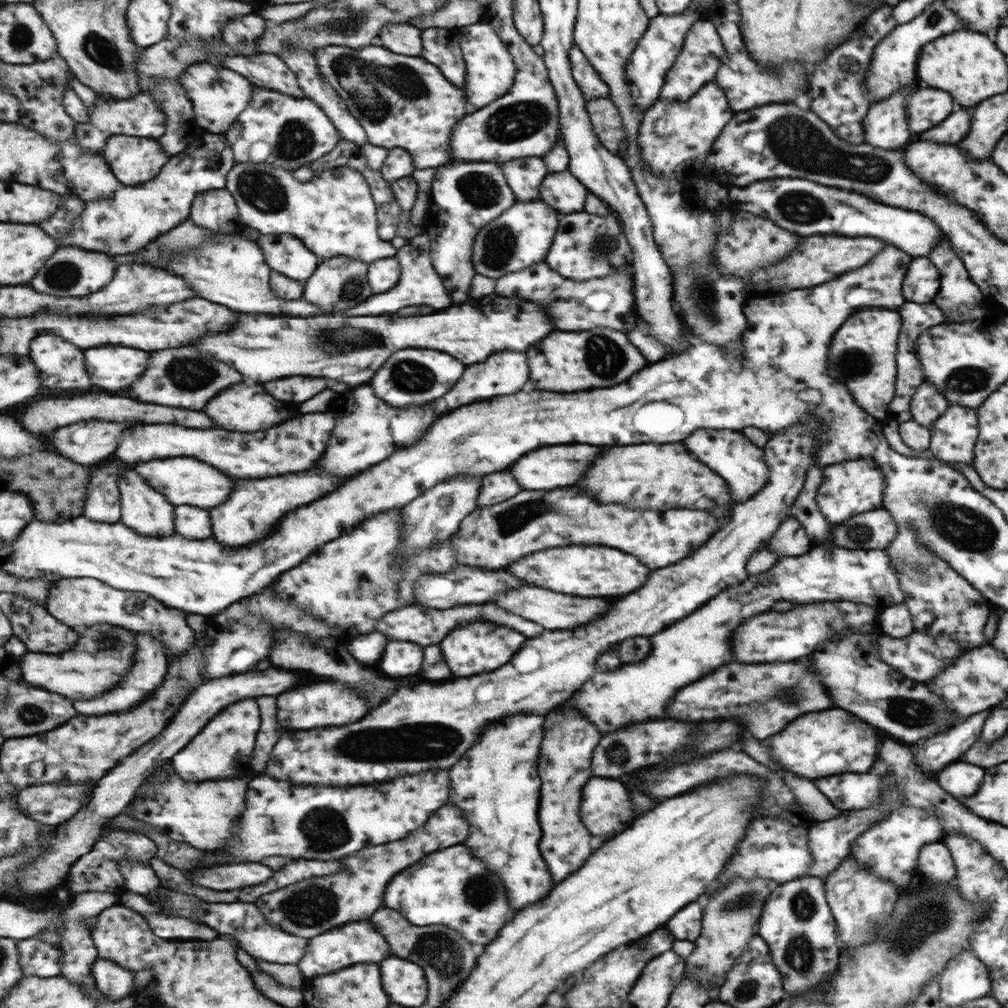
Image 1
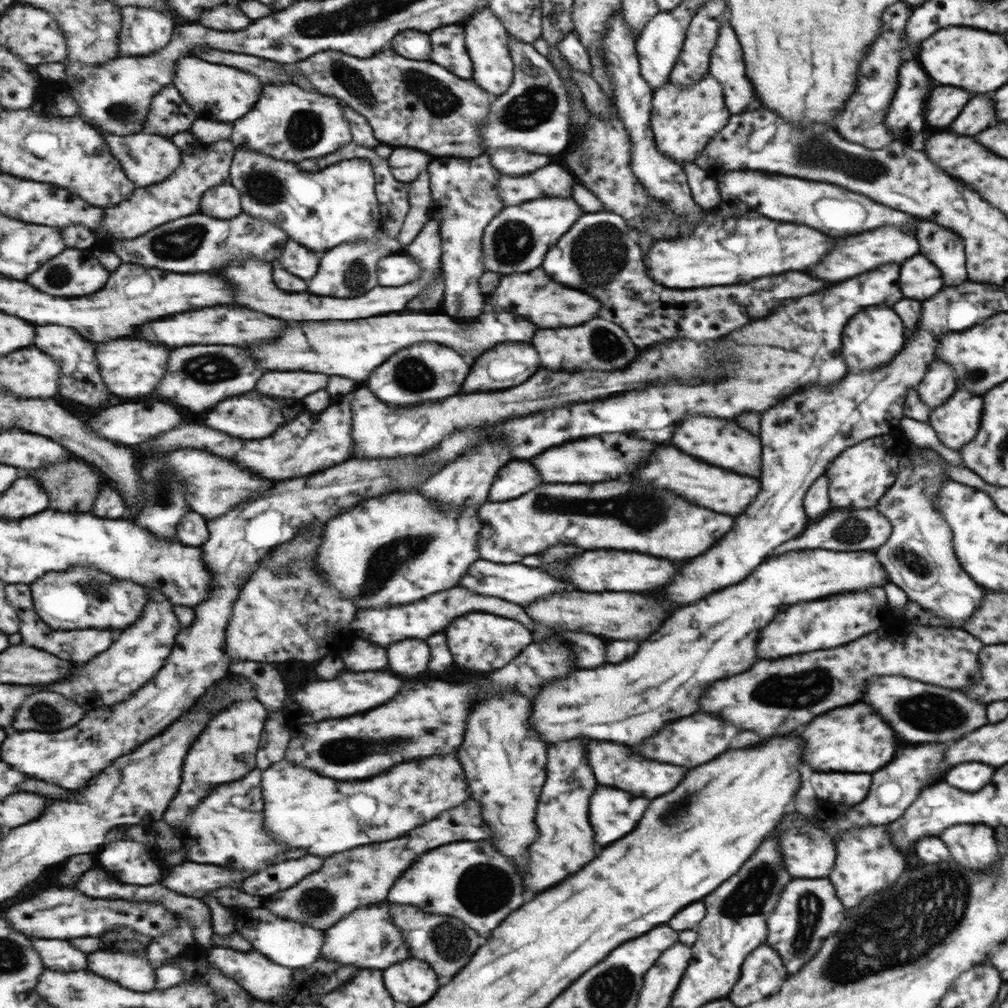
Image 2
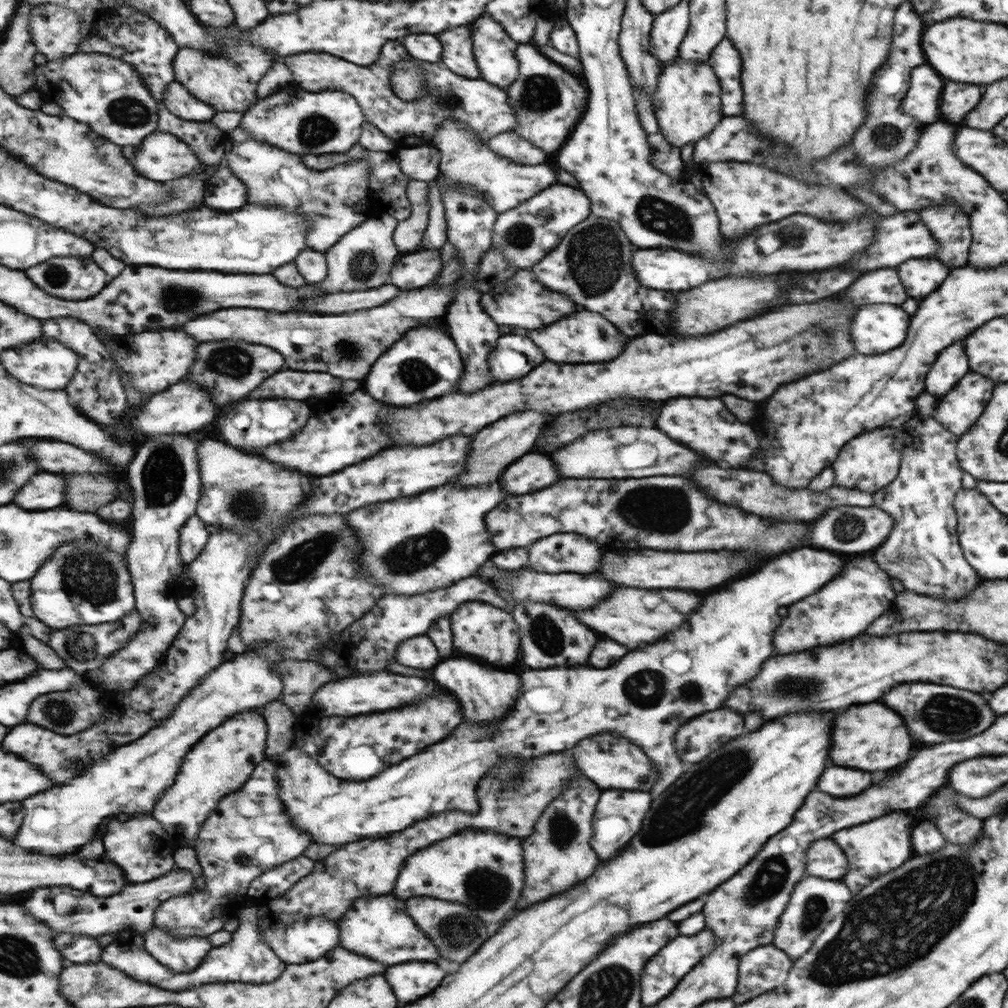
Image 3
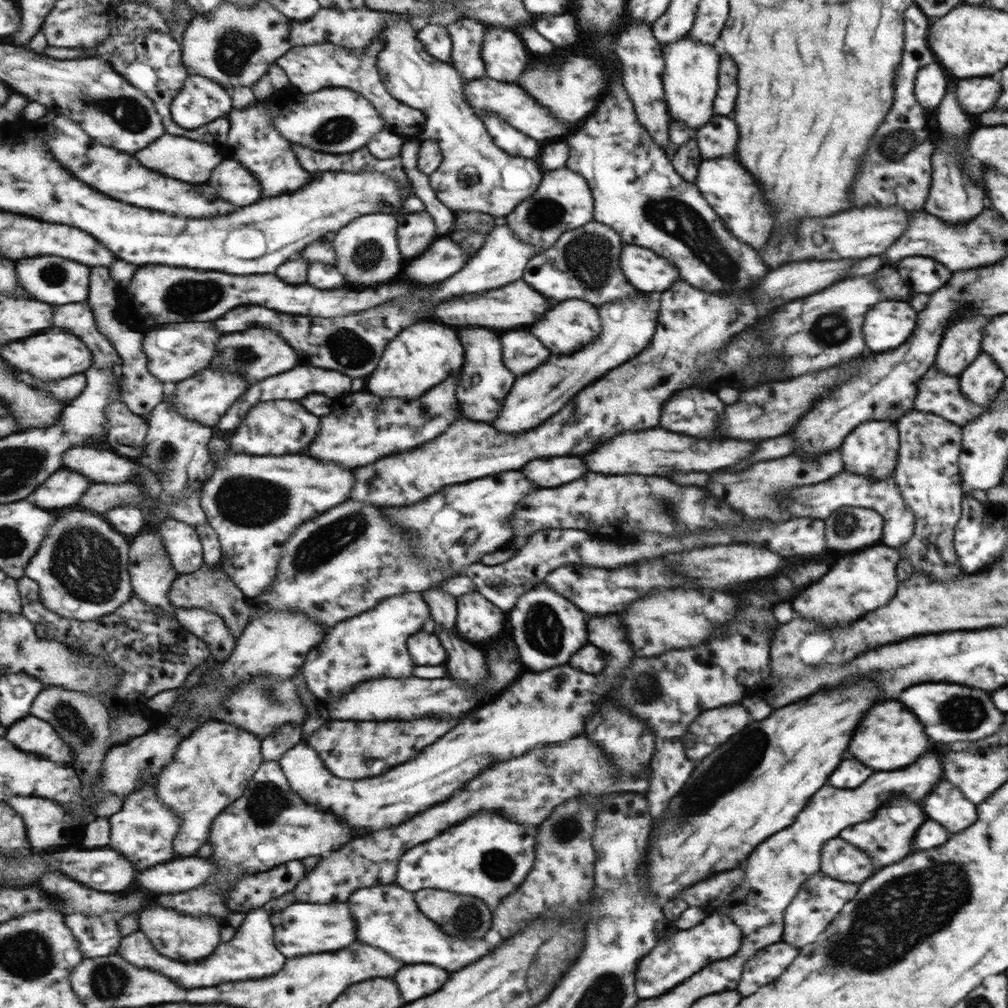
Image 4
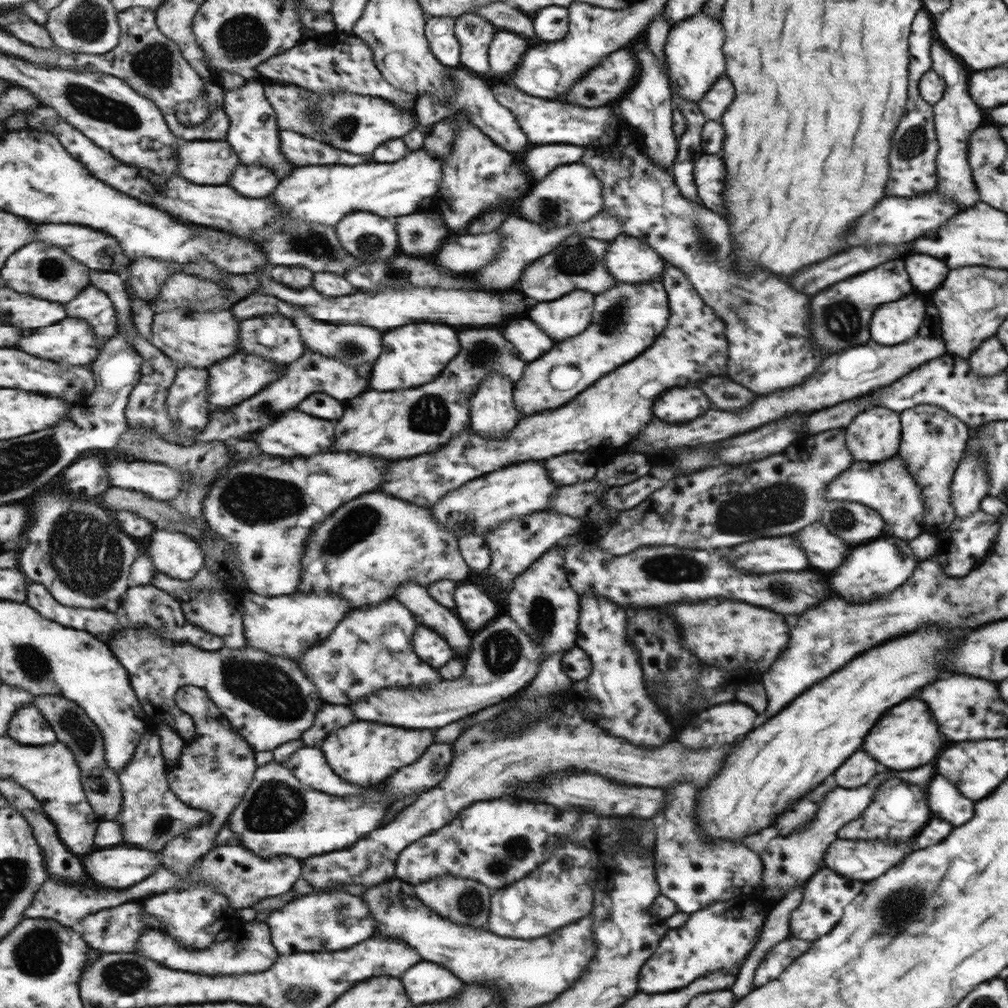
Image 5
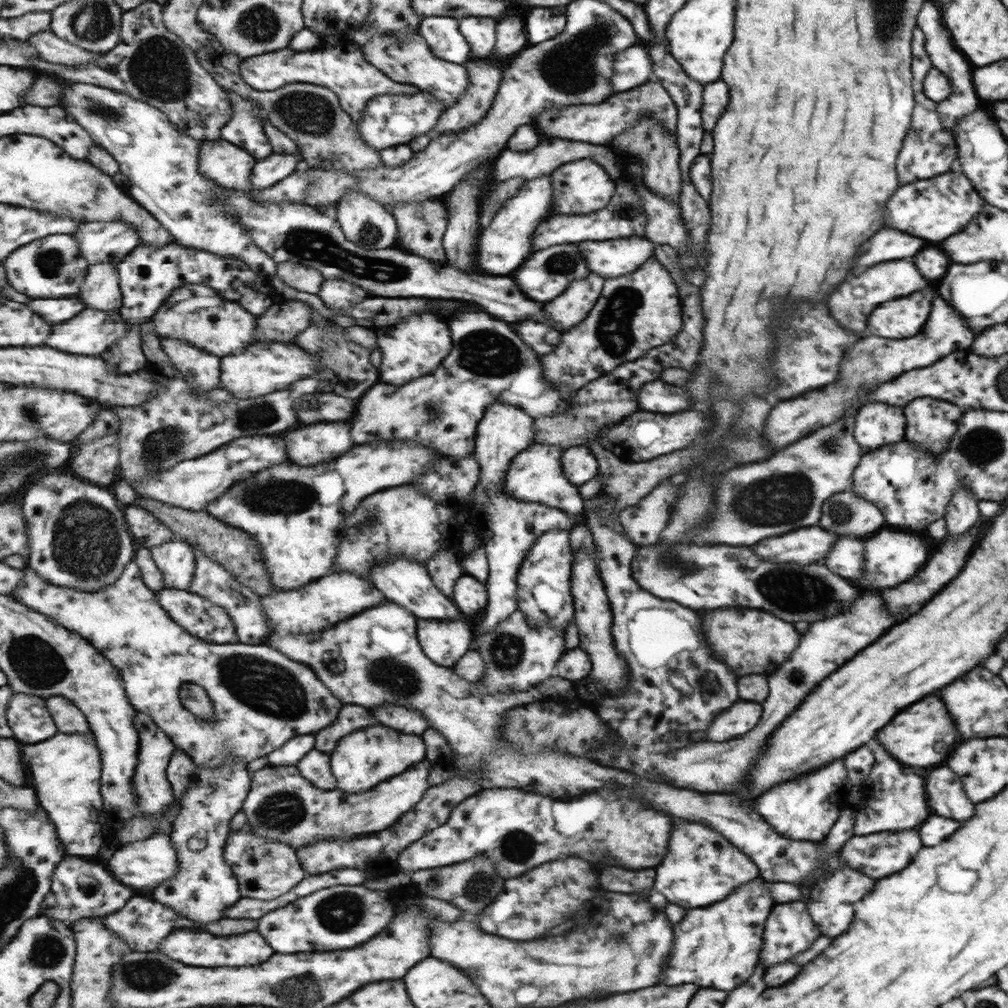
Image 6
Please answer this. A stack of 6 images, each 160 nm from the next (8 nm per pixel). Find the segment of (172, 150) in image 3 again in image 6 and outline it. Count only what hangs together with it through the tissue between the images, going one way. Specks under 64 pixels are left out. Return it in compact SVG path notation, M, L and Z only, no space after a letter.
M221 138L217 142L203 142L200 148L201 174L224 188L251 192L252 170L258 163L251 152Z

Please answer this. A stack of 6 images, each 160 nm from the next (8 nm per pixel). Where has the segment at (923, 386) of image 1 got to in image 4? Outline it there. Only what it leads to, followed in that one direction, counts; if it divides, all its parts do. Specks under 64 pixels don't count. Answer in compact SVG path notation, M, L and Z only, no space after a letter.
M961 318L949 332L945 332L945 344L941 344L941 356L937 354L934 367L949 376L958 376L979 355L979 340L983 340L985 318Z

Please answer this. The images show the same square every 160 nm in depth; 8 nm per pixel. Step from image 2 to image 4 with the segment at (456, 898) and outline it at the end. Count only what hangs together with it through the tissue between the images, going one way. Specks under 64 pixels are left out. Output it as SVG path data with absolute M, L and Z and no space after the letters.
M479 812L479 816L471 816L465 824L457 824L457 828L430 839L429 844L409 850L401 858L397 882L409 892L436 888L473 896L491 910L527 878L535 862L536 830L536 826L515 824L493 812Z

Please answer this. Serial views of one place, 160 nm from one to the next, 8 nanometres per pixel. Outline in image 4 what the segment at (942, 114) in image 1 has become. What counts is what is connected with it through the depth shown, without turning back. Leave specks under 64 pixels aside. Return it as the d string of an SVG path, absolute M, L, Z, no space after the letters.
M991 78L959 80L955 84L955 98L963 112L981 114L993 106L999 90L999 84Z

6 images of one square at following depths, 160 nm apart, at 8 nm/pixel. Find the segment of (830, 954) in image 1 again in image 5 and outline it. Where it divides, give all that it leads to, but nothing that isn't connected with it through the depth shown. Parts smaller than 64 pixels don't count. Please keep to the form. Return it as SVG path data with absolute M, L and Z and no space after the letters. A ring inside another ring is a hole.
M823 868L821 872L817 870L807 882L802 886L801 902L797 908L789 914L789 930L791 938L801 938L801 940L815 940L823 934L828 934L829 930L835 926L835 922L841 918L841 910L847 902L851 902L859 892L863 883L851 880L845 876L839 876L832 870ZM817 874L817 876L815 876Z

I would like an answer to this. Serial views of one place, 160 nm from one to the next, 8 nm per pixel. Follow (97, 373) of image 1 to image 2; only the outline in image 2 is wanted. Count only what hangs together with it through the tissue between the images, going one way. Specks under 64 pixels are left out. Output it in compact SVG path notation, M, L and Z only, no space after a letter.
M119 338L97 346L97 358L101 360L101 372L111 392L116 396L125 396L125 401L130 401L135 396L153 397L154 390L168 372L171 348L158 342L153 344L147 340Z

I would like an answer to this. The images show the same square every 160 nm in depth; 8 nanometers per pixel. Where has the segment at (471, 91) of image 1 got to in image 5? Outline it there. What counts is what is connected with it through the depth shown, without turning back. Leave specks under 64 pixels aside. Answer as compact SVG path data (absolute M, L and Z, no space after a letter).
M497 30L488 44L487 56L490 80L497 80L497 76L509 74L515 70L521 54L527 50L527 39L519 38L517 33Z

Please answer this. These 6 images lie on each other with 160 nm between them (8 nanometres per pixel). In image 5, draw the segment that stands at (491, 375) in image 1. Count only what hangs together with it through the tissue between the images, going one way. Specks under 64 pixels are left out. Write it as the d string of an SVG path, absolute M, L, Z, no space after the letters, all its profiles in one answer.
M513 320L502 330L505 340L516 349L516 355L528 365L553 346L553 342L531 320Z

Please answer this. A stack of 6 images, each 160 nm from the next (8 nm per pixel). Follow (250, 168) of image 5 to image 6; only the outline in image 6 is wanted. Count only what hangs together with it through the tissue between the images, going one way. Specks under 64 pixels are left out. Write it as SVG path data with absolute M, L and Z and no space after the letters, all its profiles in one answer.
M273 153L265 160L258 160L257 168L252 170L251 184L253 188L263 190L276 186L282 180L295 173L297 168L301 168L303 160L292 154Z

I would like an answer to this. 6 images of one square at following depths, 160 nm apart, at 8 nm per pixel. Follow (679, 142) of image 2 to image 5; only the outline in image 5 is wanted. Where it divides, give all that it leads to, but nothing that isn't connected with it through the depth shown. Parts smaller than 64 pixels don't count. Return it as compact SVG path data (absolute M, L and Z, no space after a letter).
M703 9L694 16L671 25L665 38L663 54L669 79L674 90L681 98L697 103L724 75L724 58L721 50L724 41L721 14L709 16Z

